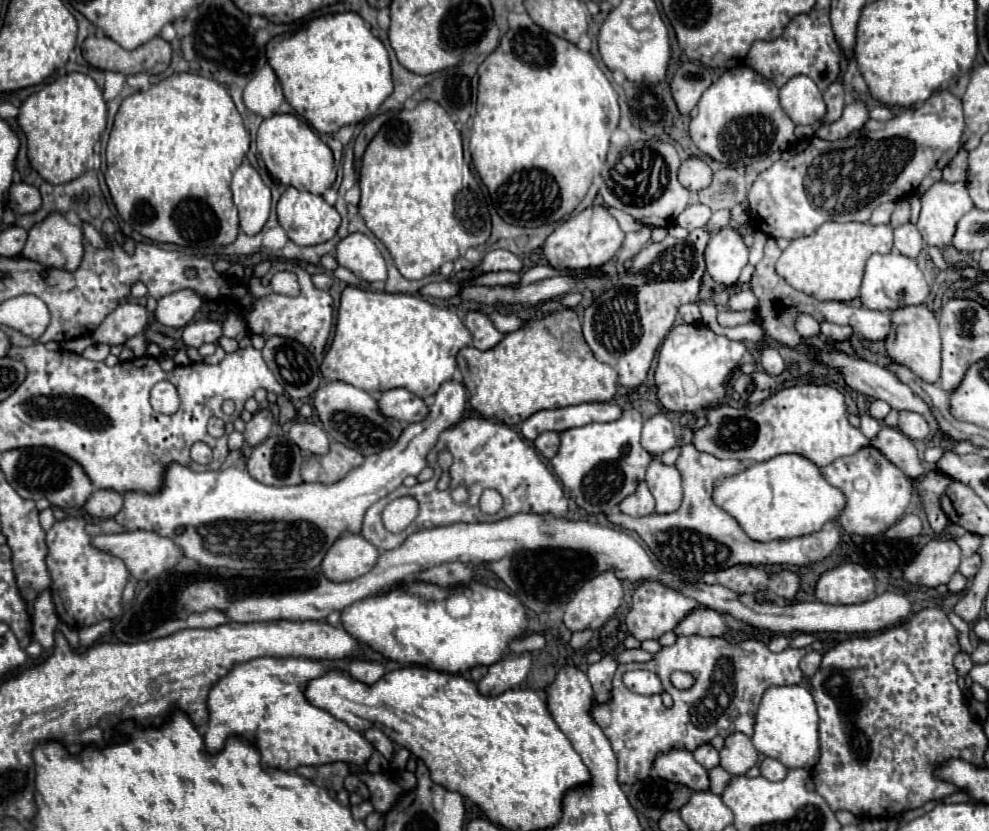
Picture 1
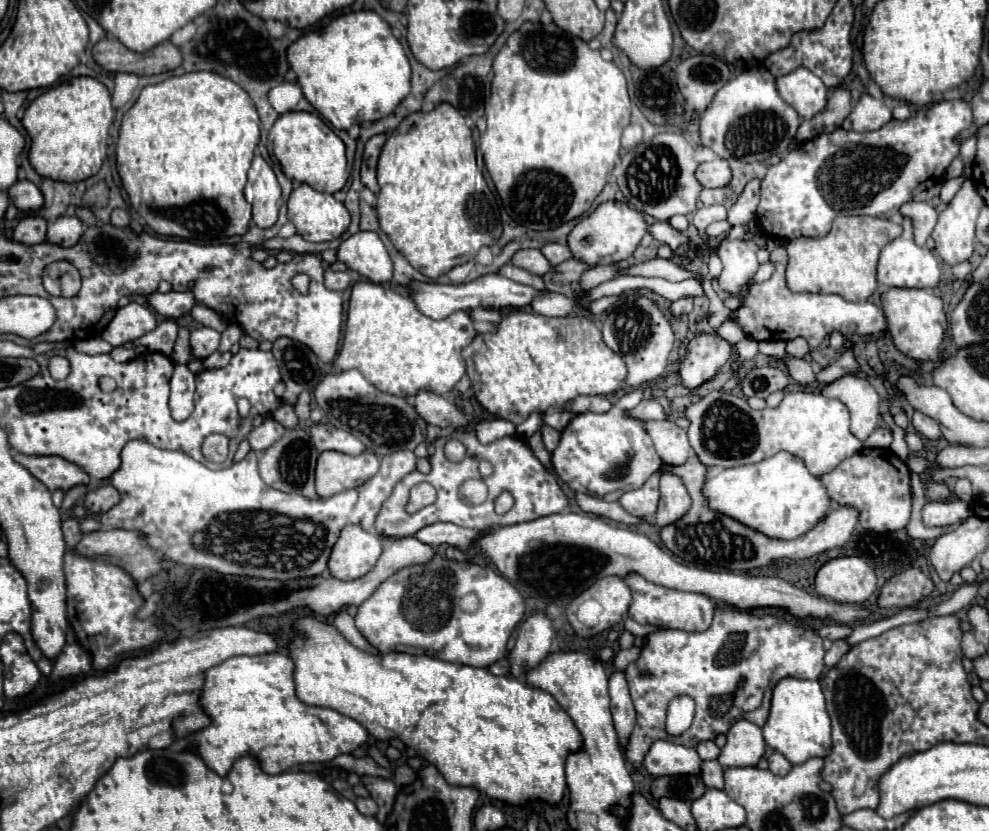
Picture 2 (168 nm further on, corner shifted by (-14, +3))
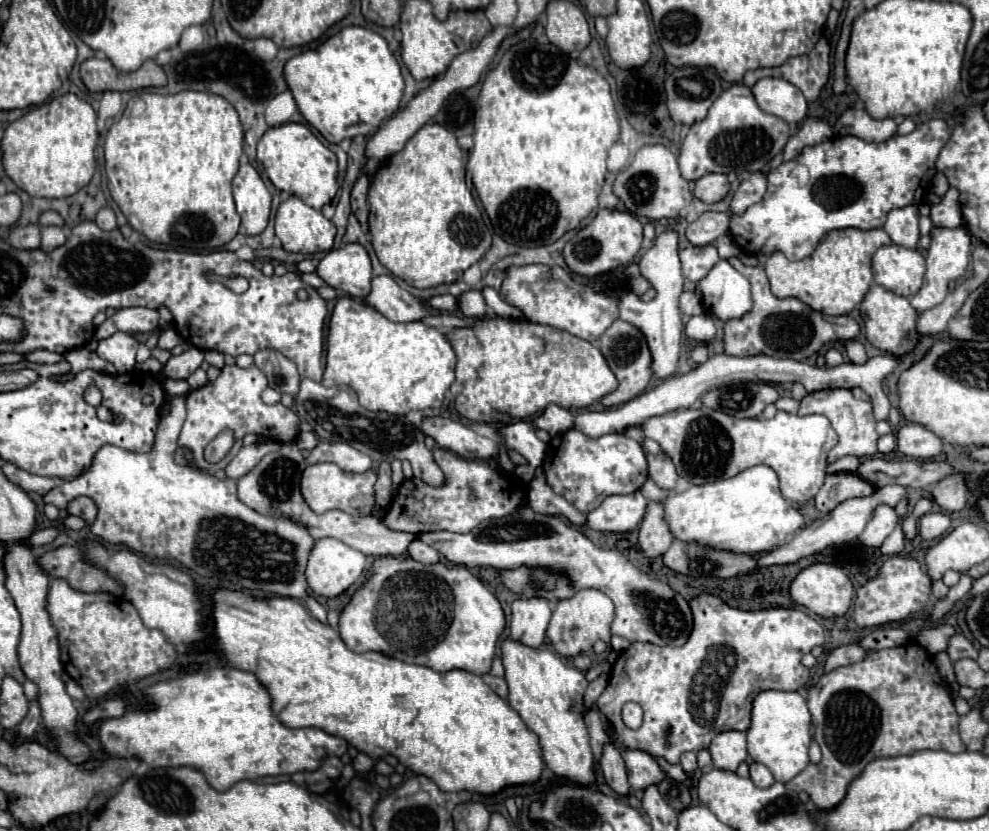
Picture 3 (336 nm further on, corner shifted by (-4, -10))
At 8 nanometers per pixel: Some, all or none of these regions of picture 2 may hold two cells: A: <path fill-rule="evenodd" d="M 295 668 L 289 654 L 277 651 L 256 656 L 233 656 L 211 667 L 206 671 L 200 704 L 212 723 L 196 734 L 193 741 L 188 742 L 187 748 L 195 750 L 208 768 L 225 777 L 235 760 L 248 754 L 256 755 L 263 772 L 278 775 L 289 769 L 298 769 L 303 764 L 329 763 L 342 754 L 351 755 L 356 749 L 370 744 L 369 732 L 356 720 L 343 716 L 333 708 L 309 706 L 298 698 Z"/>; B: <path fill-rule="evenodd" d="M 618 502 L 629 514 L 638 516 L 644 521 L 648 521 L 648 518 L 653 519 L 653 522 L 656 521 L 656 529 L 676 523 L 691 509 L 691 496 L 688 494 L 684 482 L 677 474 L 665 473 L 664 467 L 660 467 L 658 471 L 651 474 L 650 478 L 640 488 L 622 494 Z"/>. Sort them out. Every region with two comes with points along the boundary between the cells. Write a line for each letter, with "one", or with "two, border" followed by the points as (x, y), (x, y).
A: one
B: two, border (664, 472), (658, 481), (659, 500), (653, 519)

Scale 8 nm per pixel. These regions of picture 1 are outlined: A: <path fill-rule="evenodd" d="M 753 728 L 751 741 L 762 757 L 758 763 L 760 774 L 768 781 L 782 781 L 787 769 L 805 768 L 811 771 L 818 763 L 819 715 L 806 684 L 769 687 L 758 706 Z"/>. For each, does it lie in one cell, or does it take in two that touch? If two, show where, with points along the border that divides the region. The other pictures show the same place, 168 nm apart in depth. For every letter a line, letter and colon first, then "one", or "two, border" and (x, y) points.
A: two, border (762, 757), (770, 756), (776, 758), (787, 768)

